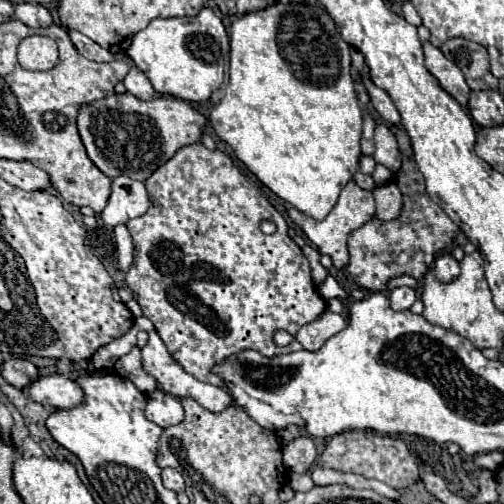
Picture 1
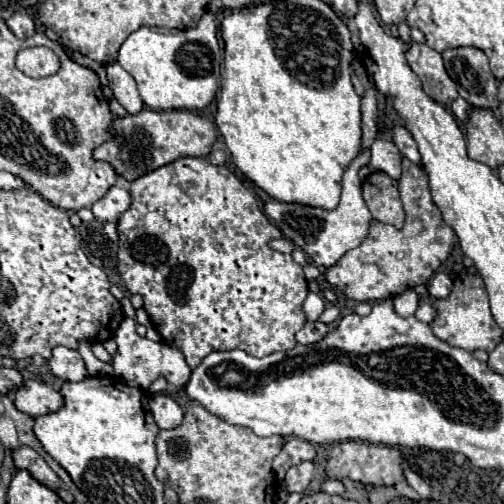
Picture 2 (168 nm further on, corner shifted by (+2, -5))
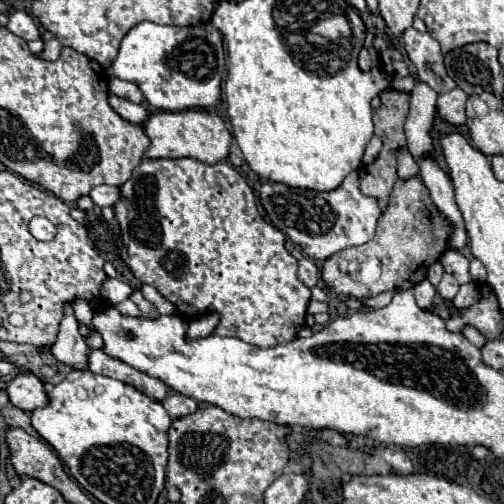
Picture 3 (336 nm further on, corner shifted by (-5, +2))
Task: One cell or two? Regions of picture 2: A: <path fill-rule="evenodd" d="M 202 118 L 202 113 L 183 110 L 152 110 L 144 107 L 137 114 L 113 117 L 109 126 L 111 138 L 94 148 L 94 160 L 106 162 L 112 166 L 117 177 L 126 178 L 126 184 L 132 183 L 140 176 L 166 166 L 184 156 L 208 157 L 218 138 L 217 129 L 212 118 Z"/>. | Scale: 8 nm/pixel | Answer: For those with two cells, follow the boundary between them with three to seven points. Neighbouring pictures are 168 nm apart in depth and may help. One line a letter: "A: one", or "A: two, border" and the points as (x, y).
A: one

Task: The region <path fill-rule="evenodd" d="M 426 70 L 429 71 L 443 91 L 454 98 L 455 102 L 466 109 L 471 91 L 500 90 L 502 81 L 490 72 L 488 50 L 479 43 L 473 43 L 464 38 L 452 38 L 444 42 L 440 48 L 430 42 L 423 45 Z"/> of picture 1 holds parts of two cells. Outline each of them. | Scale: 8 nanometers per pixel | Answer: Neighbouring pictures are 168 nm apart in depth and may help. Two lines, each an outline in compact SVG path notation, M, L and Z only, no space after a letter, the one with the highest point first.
M452 38L440 46L446 58L462 70L471 91L500 90L502 81L490 72L488 50L464 38Z
M424 42L422 47L426 70L434 76L447 95L450 95L455 102L460 103L460 106L466 109L471 90L462 70L446 58L439 47L434 47L430 42Z

